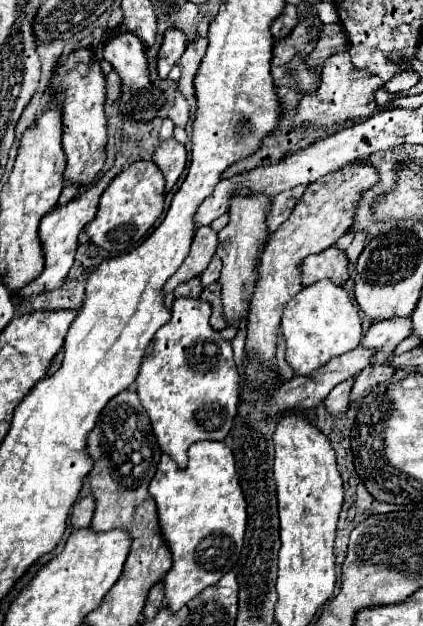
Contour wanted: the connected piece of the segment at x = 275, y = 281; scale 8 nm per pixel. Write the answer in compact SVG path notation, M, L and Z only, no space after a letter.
M352 163L348 165L348 169L328 173L320 177L320 181L308 185L304 197L300 199L288 221L284 221L278 231L270 235L270 241L260 257L260 273L250 303L246 339L248 357L254 359L254 355L258 355L262 363L272 365L276 355L276 331L280 327L282 311L286 303L302 289L302 261L312 253L322 253L324 249L332 247L352 227L362 195L378 181L378 171L368 163Z

